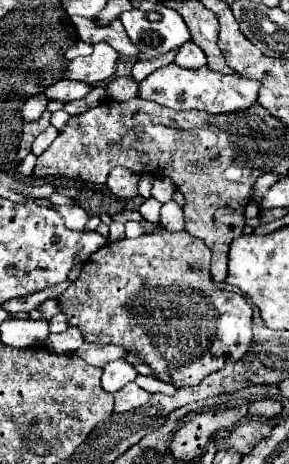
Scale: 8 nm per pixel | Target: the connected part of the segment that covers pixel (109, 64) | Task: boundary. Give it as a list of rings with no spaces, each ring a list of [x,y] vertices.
[[[96,43],[92,55],[76,57],[68,63],[68,67],[64,69],[64,79],[84,81],[88,85],[100,83],[114,75],[116,61],[118,53],[112,47],[108,47],[108,43]]]

